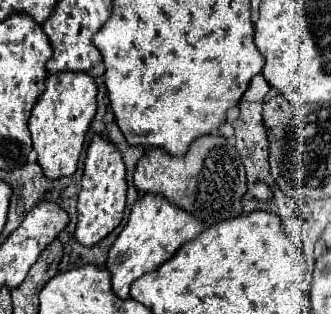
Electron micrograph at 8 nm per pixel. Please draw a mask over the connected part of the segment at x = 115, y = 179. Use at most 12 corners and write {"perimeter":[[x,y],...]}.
{"perimeter":[[95,135],[77,201],[77,241],[95,245],[123,219],[123,157]]}

